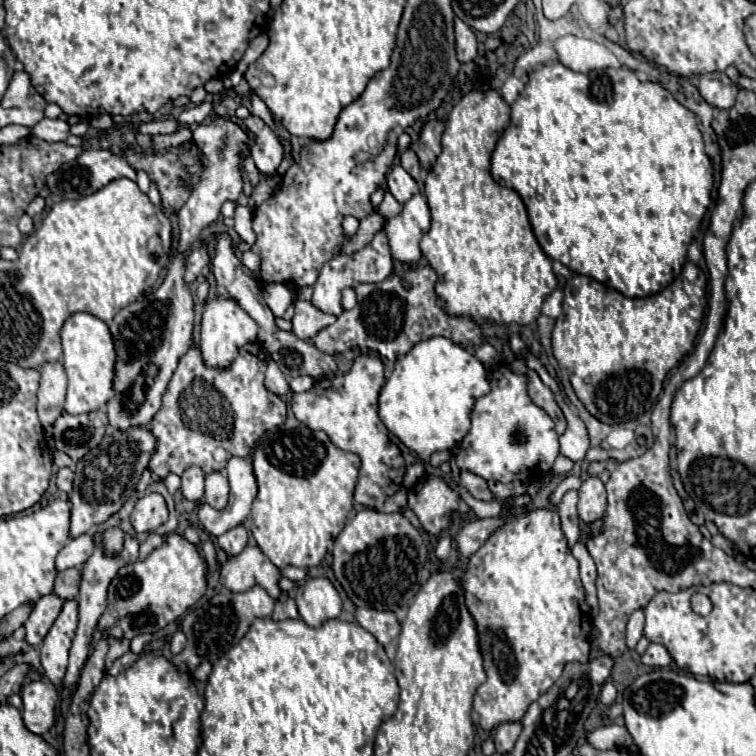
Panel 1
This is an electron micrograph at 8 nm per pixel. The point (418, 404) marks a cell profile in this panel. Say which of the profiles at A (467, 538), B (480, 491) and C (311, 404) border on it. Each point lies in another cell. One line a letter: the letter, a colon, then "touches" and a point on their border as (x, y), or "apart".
A: apart
B: apart
C: touches (378, 398)

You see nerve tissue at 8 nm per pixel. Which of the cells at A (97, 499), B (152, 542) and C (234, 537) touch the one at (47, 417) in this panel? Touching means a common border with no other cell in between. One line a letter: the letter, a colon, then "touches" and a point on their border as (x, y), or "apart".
A: apart
B: apart
C: apart

